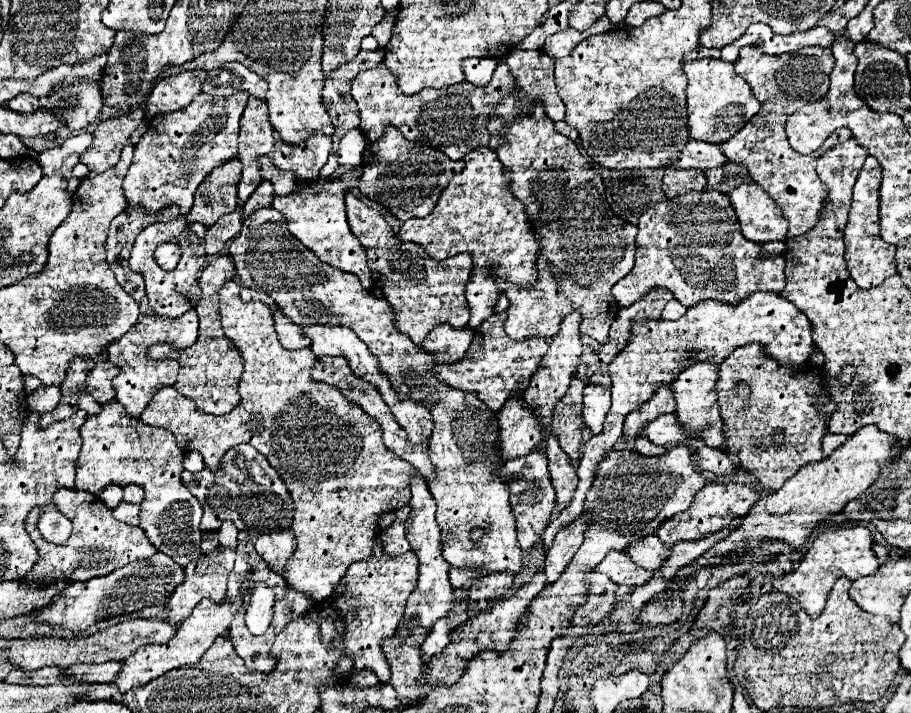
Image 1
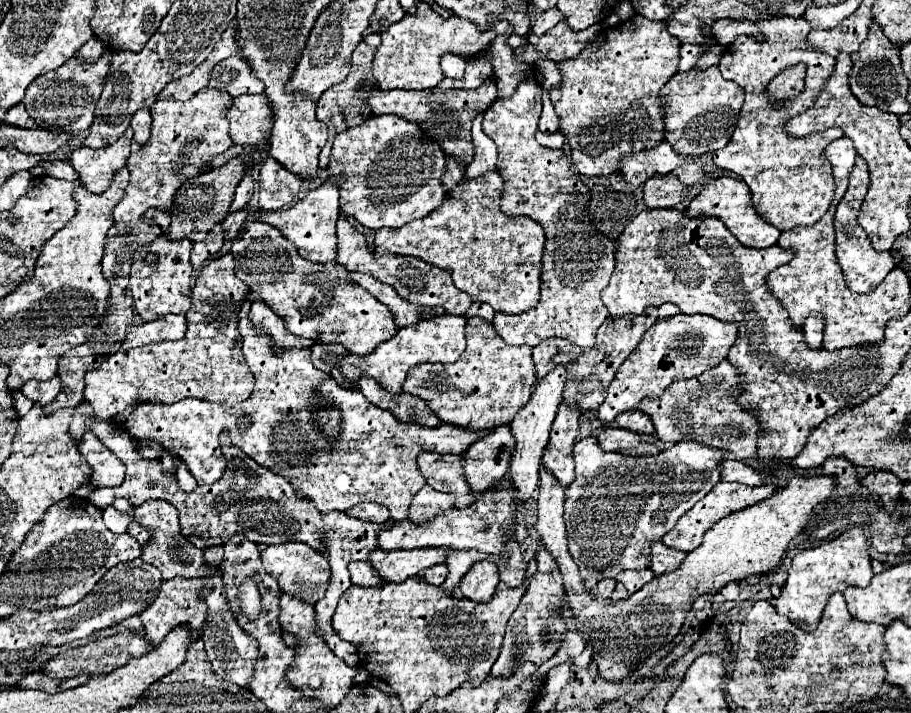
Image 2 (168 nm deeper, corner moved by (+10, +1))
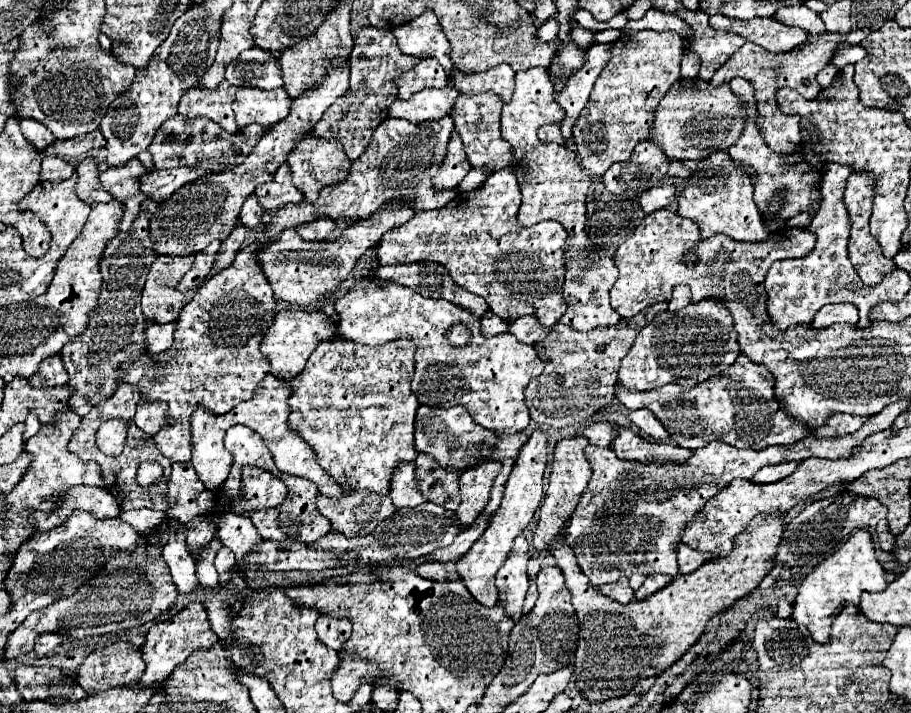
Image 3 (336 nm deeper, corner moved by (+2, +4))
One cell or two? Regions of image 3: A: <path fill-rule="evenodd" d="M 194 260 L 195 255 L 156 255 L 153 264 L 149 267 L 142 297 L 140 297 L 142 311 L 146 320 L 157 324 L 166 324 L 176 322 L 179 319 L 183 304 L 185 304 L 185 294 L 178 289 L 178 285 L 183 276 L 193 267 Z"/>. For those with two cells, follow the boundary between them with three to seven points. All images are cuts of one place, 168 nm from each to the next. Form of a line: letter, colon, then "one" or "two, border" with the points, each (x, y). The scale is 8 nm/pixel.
A: one

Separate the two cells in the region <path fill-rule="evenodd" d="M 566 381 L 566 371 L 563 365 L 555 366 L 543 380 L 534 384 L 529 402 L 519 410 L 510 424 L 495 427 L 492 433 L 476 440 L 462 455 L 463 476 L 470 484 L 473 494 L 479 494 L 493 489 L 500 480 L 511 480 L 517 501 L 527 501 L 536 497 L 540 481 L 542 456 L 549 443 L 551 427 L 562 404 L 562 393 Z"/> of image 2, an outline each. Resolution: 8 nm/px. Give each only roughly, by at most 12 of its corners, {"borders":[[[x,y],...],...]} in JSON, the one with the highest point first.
{"borders":[[[563,365],[534,384],[509,424],[506,480],[517,501],[536,497],[542,456],[562,404]],[[509,424],[472,443],[462,457],[473,494],[506,478],[515,440]]]}

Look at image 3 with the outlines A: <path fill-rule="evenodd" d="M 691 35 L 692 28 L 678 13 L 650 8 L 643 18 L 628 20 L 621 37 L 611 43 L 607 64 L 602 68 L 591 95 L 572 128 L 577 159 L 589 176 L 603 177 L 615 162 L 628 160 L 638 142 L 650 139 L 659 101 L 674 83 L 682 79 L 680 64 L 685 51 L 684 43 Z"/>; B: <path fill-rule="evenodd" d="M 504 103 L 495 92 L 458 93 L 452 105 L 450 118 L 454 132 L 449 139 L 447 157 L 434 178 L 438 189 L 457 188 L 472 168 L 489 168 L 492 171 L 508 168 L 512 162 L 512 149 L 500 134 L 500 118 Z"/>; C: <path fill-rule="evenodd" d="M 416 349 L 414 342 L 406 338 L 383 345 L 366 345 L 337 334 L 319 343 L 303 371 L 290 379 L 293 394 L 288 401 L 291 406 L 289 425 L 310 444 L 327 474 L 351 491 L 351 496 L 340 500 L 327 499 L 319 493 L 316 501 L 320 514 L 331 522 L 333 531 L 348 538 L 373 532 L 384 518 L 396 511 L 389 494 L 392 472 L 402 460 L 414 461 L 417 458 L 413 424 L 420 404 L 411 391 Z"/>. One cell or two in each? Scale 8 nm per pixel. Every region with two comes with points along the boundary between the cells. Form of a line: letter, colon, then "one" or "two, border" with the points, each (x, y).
A: two, border (624, 32), (645, 28), (656, 31), (671, 29), (684, 39)
B: two, border (454, 131), (457, 132), (466, 158), (472, 167)
C: one

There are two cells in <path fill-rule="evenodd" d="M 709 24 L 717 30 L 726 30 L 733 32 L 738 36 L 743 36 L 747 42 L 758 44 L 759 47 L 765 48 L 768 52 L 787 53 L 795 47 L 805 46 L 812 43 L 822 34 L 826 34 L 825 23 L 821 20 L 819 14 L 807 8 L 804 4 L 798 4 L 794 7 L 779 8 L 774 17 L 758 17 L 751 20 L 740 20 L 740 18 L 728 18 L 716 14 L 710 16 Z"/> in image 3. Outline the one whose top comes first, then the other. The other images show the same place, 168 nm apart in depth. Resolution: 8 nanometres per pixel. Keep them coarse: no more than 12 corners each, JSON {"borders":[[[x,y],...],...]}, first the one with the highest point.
{"borders":[[[804,4],[779,8],[775,20],[806,32],[802,46],[826,34],[819,14]],[[716,14],[709,24],[774,53],[802,46],[806,32],[775,17],[740,20]]]}

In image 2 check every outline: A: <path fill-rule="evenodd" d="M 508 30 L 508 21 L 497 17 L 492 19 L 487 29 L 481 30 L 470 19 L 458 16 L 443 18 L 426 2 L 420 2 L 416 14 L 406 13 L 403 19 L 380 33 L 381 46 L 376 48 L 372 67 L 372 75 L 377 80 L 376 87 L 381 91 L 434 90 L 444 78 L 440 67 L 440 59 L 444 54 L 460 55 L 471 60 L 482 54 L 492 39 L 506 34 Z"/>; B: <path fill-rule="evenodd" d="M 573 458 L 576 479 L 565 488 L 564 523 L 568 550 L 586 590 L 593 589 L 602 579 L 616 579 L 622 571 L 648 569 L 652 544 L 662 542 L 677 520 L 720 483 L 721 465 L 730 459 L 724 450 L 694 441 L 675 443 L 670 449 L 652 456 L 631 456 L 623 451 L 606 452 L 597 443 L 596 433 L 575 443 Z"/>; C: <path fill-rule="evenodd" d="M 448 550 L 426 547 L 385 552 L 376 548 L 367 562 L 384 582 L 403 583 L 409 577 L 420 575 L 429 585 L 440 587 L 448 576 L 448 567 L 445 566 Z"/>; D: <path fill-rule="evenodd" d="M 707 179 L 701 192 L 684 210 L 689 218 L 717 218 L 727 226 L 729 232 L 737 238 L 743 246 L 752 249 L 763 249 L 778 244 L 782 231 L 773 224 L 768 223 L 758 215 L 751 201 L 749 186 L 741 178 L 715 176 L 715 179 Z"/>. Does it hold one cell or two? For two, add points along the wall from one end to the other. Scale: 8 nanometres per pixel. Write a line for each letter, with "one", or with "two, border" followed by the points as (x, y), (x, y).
A: one
B: one
C: two, border (444, 564), (434, 564), (423, 569), (418, 574)
D: one

